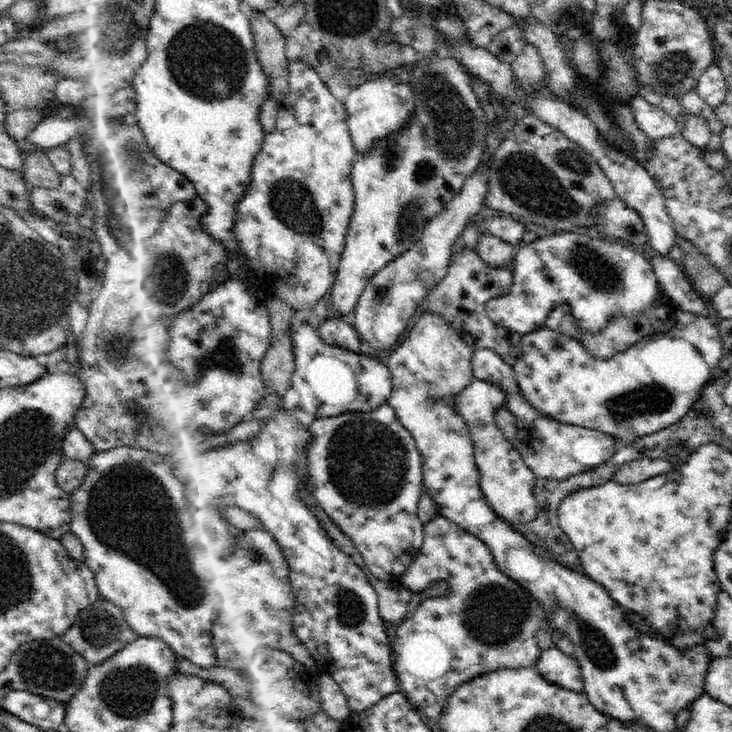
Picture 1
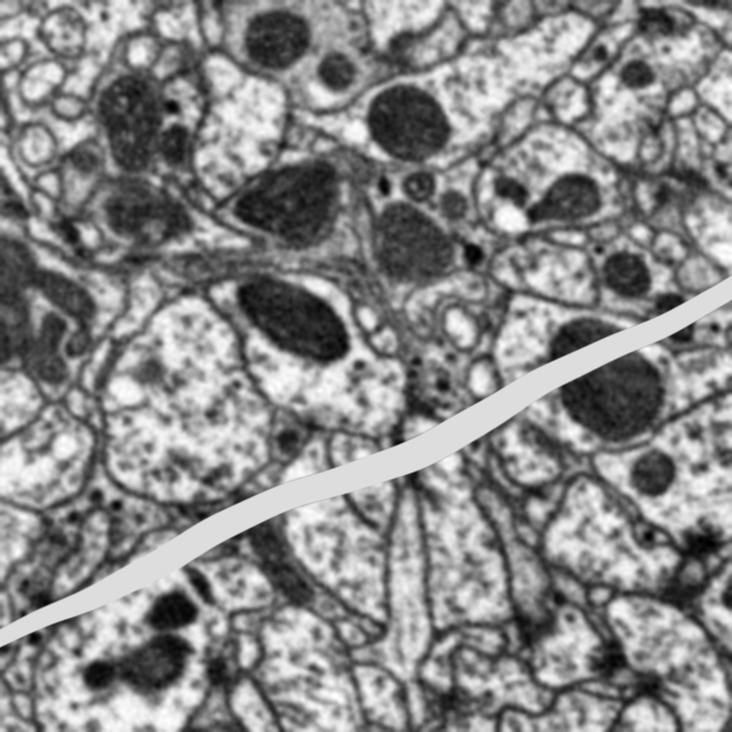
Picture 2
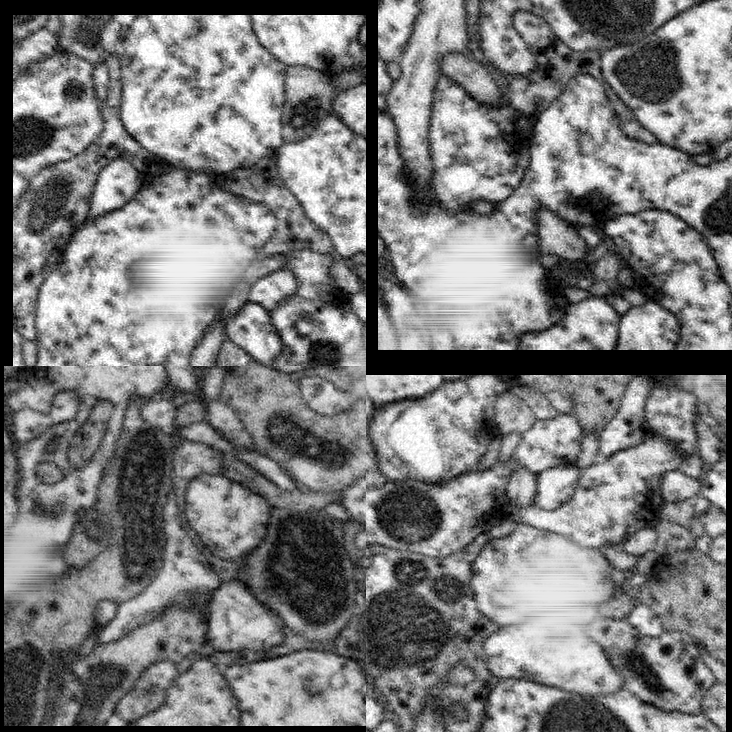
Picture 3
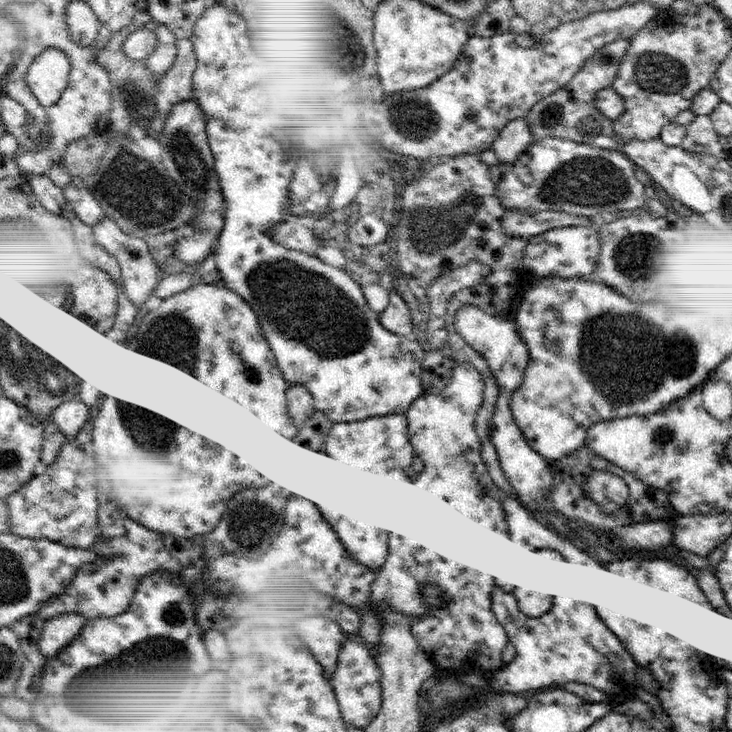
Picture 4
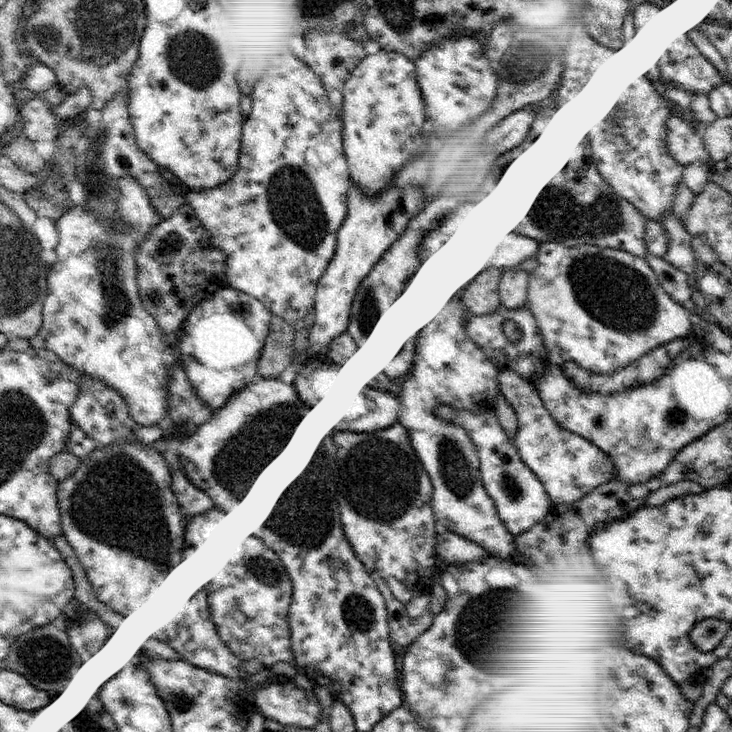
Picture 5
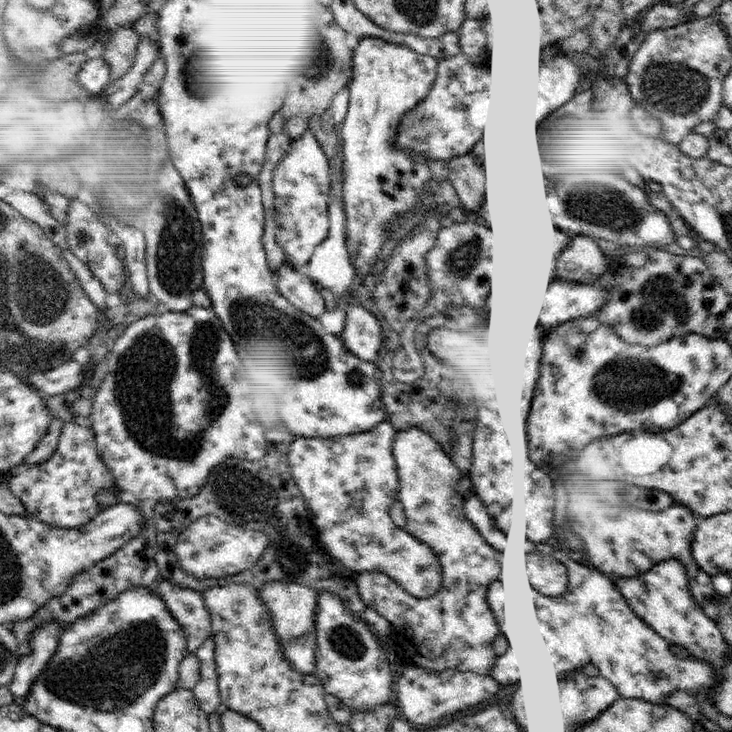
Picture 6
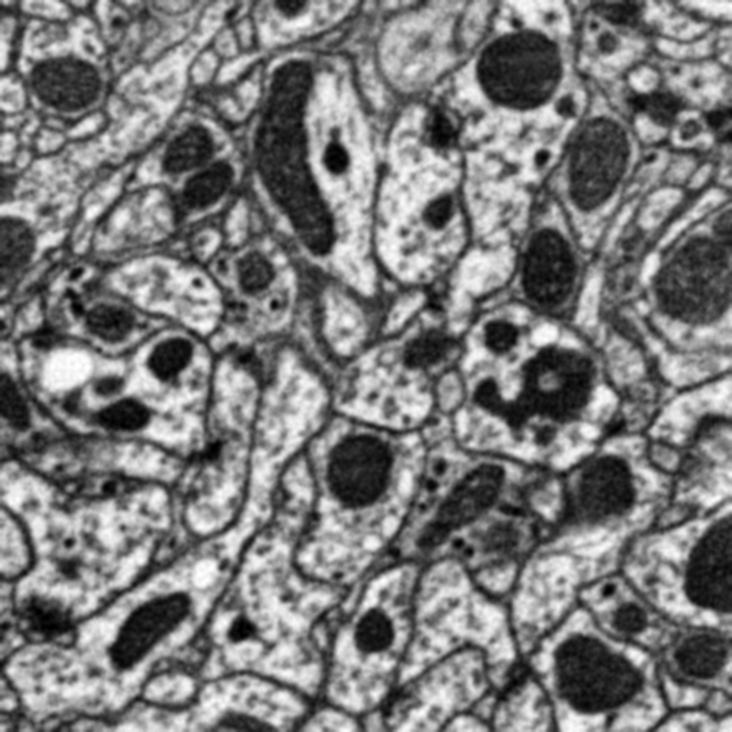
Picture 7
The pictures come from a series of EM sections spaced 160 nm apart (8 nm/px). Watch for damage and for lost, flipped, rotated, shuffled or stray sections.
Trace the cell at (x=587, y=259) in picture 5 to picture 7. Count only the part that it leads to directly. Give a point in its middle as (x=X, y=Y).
(x=182, y=290)

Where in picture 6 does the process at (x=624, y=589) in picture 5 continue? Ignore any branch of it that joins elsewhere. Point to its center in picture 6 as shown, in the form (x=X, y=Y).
(x=623, y=542)

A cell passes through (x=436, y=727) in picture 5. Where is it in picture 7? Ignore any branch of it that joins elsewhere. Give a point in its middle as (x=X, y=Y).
(x=261, y=626)

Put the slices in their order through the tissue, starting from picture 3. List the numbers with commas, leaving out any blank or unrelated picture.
3, 2, 4, 6, 7, 1, 5

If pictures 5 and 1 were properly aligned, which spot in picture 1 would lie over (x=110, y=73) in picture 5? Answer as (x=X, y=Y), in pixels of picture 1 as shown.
(x=116, y=74)

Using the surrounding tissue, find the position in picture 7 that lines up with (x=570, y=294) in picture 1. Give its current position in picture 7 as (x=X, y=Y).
(x=159, y=303)

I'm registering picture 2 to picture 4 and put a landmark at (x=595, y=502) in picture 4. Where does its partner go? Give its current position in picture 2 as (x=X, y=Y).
(x=596, y=531)

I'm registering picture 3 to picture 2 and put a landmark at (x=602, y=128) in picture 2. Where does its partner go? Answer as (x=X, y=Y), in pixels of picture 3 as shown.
(x=604, y=519)

